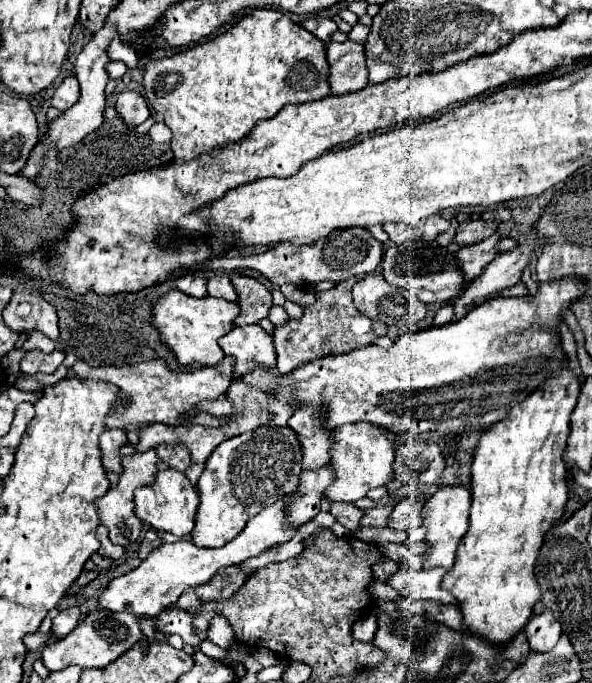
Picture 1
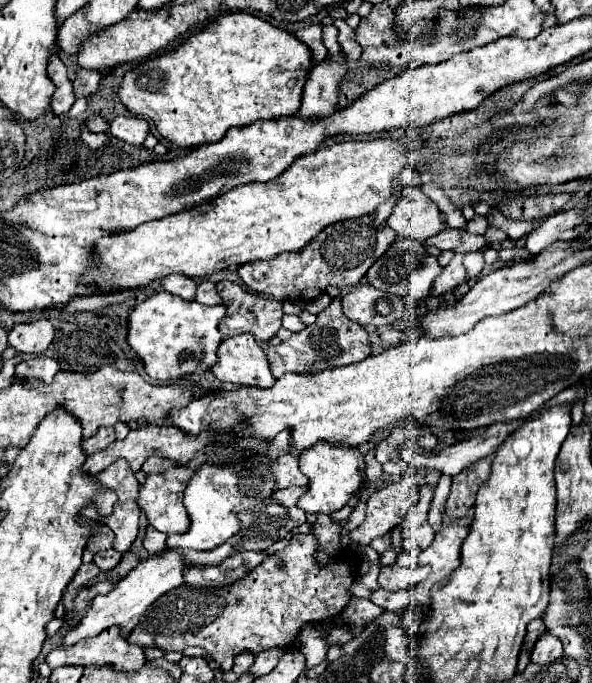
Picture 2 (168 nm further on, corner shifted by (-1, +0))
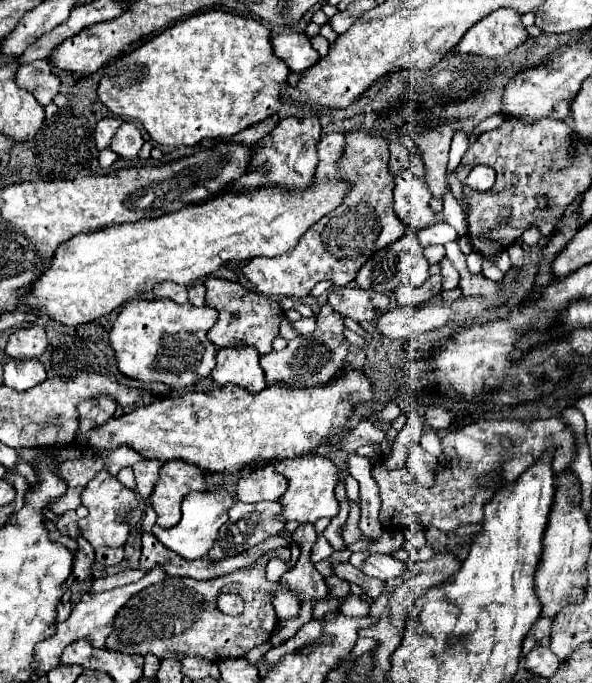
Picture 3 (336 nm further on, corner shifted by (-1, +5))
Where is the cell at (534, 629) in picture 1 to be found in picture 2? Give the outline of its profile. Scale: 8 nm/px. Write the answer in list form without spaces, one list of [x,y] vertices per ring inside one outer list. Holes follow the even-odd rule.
[[[543,633],[535,647],[533,647],[533,653],[531,653],[531,661],[533,663],[539,663],[539,665],[545,665],[545,663],[553,663],[557,661],[559,657],[563,657],[563,645],[561,641],[553,635],[553,633]]]

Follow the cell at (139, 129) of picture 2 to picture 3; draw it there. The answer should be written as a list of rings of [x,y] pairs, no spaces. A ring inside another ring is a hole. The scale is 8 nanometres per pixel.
[[[123,122],[121,130],[117,130],[117,134],[113,136],[113,142],[111,142],[111,150],[119,156],[119,158],[125,158],[125,160],[135,160],[141,146],[143,146],[143,138],[141,138],[141,132],[137,130],[135,124],[131,122]]]

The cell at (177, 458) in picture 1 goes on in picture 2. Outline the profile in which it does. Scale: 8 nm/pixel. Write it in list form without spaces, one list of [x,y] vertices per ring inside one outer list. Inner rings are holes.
[[[153,455],[153,457],[149,457],[149,459],[143,463],[141,469],[143,469],[147,475],[151,475],[151,473],[163,473],[163,471],[167,471],[169,467],[173,467],[173,461]]]

